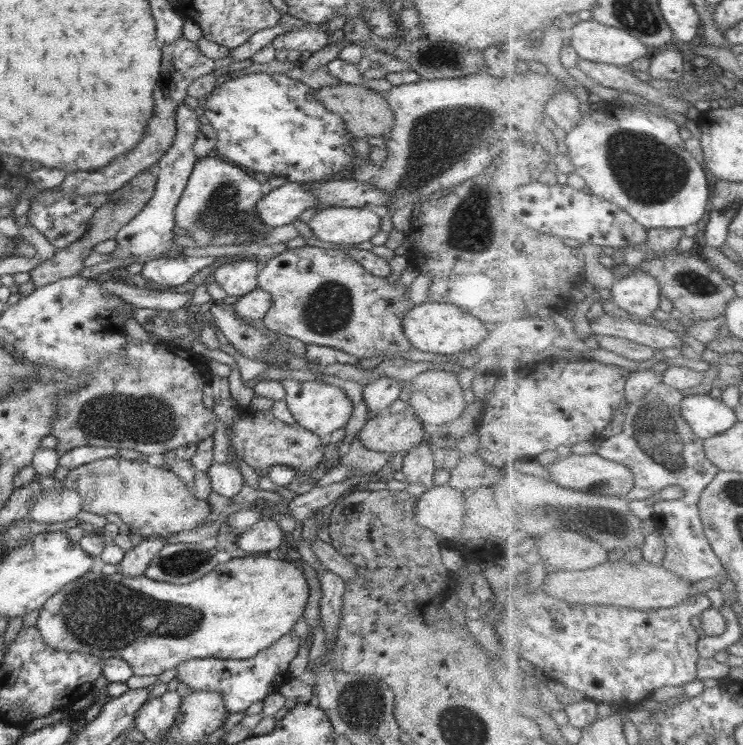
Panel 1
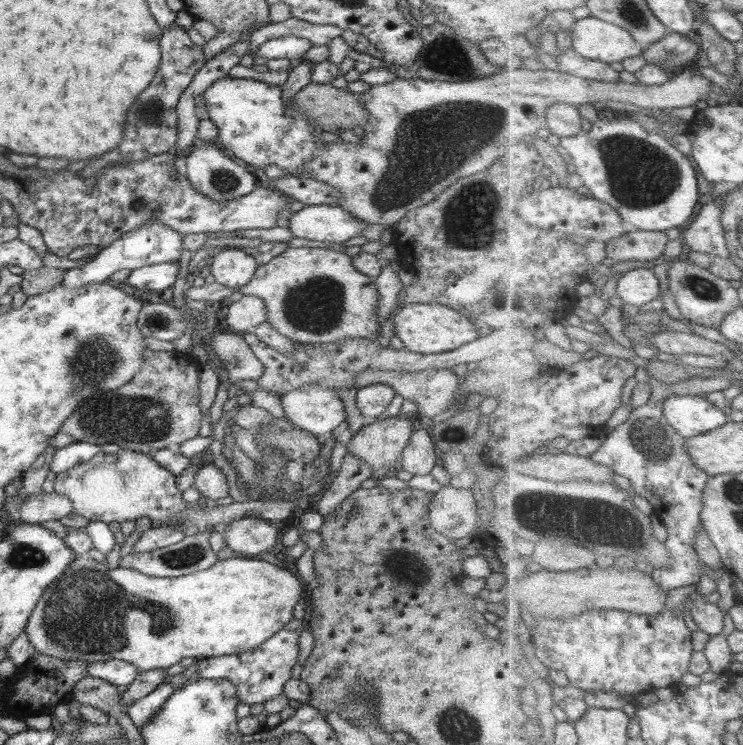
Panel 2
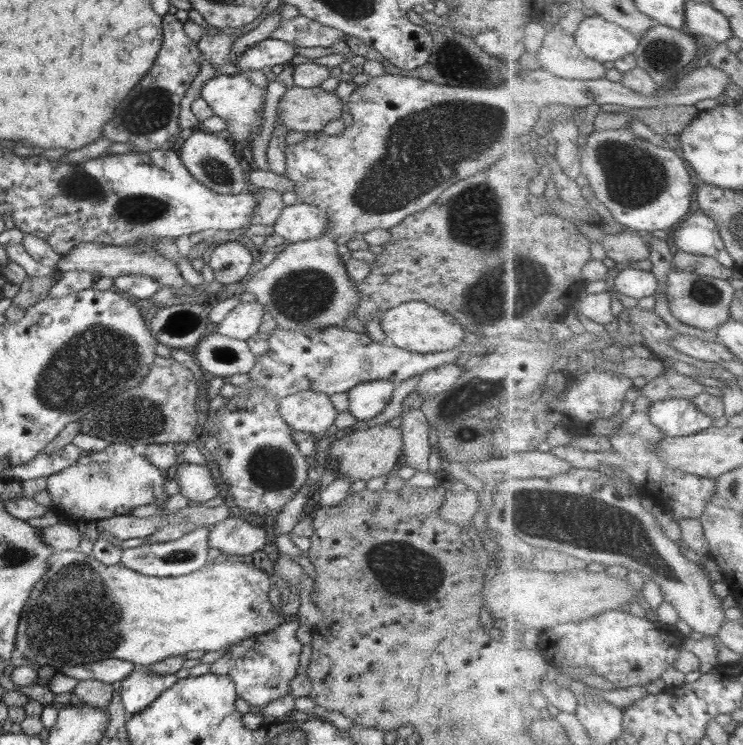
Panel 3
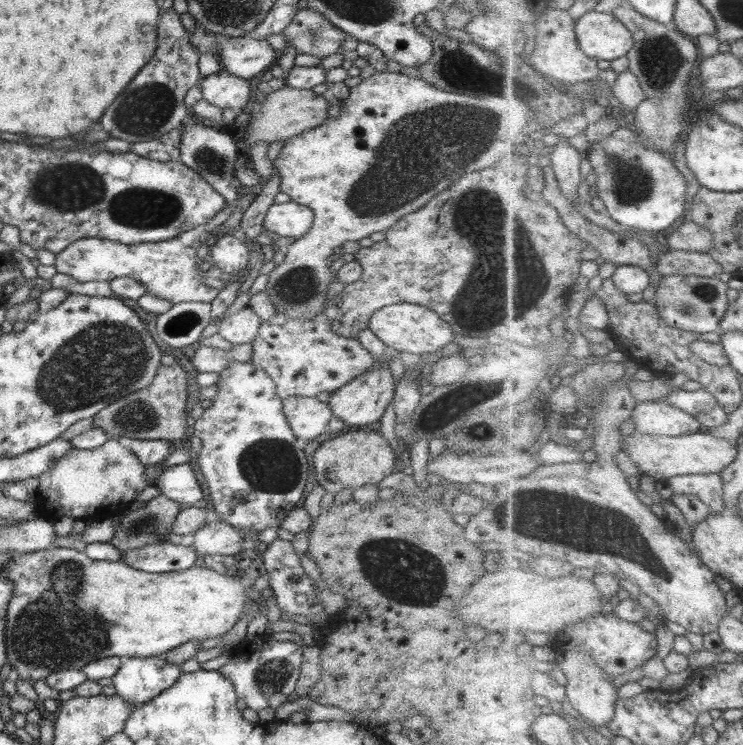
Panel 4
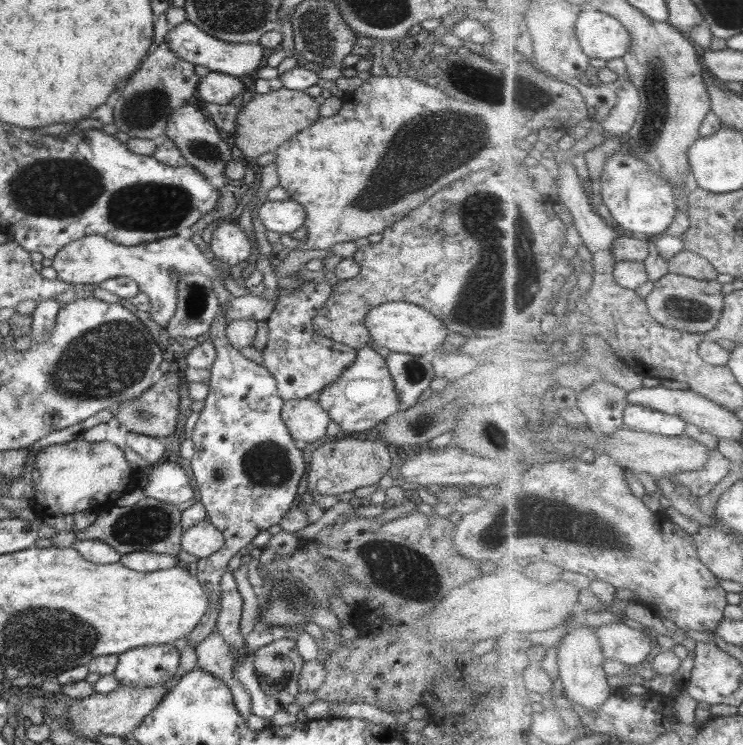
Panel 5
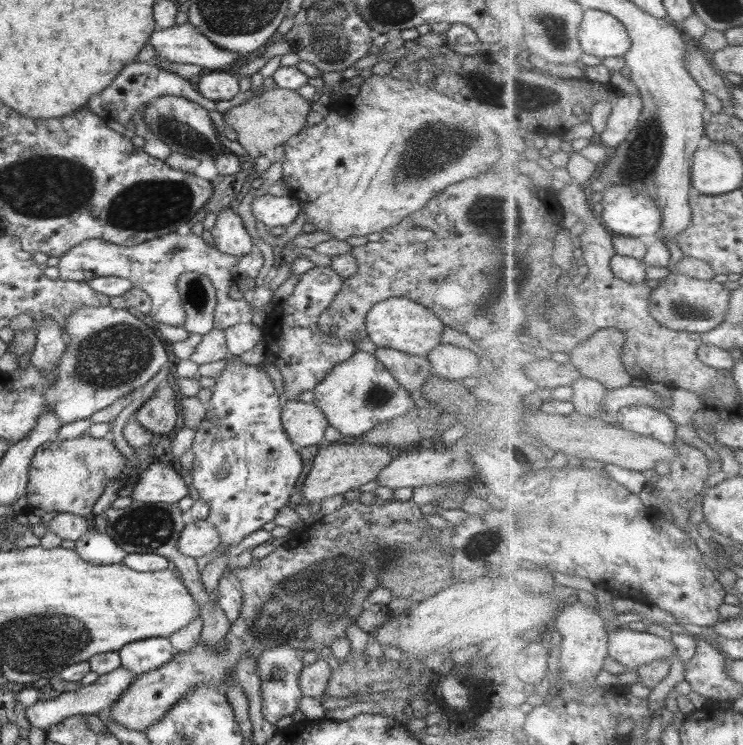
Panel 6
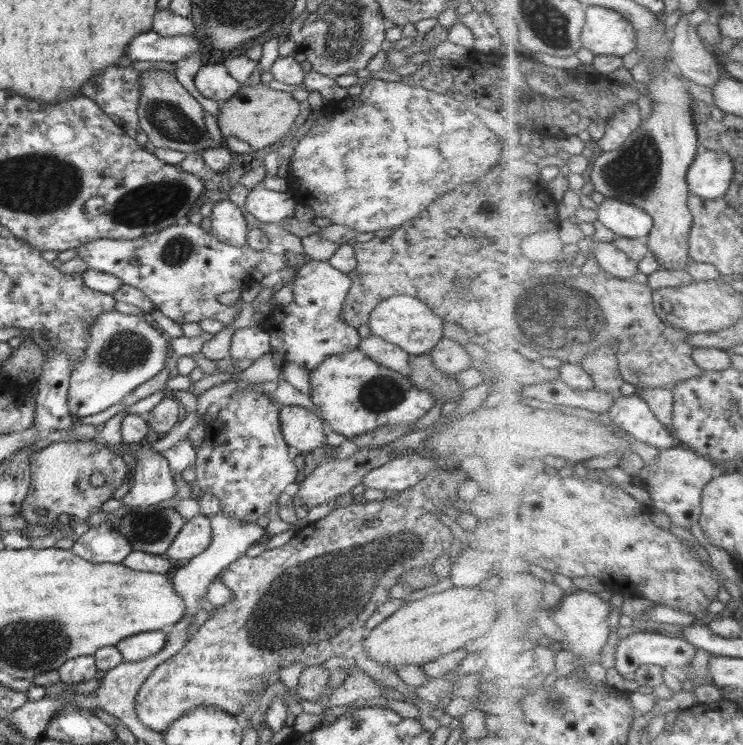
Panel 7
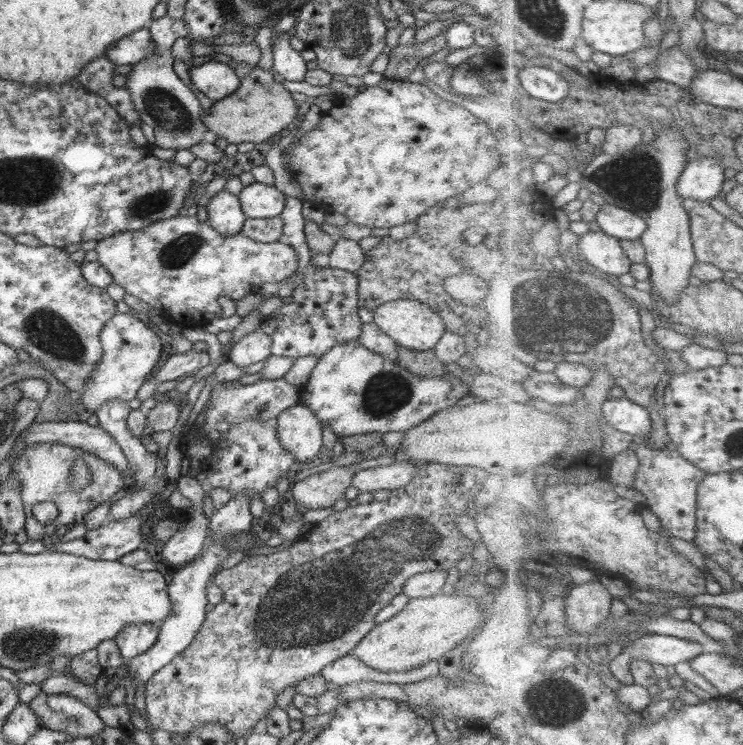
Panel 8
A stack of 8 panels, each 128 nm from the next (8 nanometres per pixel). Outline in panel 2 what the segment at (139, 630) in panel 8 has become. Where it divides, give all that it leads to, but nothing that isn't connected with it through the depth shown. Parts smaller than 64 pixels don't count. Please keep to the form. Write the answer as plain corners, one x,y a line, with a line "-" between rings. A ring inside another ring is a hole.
164,682
156,690
152,690
148,696
144,696
140,700
134,700
134,704
130,704
127,709
127,714
132,722
139,729
146,726
156,716
158,708
174,694
175,687
168,682

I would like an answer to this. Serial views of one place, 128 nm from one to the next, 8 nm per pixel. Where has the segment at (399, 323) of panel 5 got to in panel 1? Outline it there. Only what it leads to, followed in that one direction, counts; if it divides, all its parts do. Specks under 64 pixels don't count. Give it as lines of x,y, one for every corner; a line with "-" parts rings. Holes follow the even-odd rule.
416,304
403,317
402,327
414,349
447,357
476,349
489,339
489,330
484,323
454,304

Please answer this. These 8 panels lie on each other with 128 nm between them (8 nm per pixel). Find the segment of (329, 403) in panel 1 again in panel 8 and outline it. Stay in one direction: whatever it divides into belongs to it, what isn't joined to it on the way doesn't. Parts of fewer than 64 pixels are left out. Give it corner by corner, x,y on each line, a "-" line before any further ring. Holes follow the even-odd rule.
294,405
277,416
277,424
277,438
285,451
294,455
295,462
312,462
323,446
322,424
320,424
320,419
316,418
314,412
307,406

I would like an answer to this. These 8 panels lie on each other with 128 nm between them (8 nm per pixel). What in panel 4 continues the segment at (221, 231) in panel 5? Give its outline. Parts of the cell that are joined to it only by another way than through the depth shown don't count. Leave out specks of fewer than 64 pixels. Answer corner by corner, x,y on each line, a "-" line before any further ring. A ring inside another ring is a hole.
228,234
215,240
208,254
212,256
212,264
218,266
224,277
233,278
248,266
250,253
249,244

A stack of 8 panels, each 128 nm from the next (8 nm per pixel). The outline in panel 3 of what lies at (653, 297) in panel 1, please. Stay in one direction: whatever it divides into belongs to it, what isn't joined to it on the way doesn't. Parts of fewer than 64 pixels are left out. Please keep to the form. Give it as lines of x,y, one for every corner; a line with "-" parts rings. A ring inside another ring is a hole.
631,267
621,270
615,282
621,296
631,296
638,301
646,296
654,296
658,292
658,288
661,288
661,280
653,270

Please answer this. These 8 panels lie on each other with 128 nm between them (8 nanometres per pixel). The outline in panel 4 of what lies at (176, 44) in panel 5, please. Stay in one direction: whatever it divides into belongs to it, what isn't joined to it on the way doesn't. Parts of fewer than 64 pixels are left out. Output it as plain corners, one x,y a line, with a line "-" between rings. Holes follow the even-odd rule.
198,25
192,29
188,30
188,35
190,43
198,49
198,54
216,51
222,61
222,70
240,78
250,81
262,70
266,71
276,60
276,49
266,40
253,39
251,36
208,36

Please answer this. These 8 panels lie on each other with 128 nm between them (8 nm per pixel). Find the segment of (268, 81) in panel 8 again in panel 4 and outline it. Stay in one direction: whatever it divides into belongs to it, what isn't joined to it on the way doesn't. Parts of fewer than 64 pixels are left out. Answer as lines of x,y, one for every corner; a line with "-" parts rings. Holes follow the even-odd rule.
285,84
277,91
267,94
260,111
252,111
245,142
249,144
249,148
261,140
268,146
276,141
286,141
310,128
316,128
329,120
328,106
329,102
326,98
314,93
312,89
299,89

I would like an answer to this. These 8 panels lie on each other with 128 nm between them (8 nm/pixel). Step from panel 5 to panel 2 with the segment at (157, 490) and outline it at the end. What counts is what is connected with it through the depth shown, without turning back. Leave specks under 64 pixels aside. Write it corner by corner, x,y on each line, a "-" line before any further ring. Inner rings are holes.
214,463
202,465
192,481
191,491
197,491
203,503
215,503
219,498
229,498
230,484

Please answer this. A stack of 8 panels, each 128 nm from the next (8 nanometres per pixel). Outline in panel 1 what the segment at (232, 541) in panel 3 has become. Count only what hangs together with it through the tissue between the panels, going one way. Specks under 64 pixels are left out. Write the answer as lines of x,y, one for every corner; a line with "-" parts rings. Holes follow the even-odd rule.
265,517
239,534
236,544
242,550
253,554
257,552
276,554
284,533
276,520

